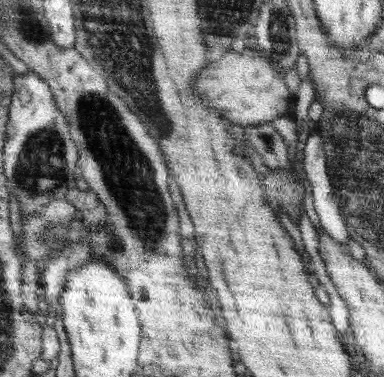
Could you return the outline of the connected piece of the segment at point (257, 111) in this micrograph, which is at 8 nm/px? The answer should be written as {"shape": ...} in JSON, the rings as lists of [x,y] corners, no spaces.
{"shape":[[[244,50],[242,54],[228,52],[224,58],[208,62],[192,80],[192,88],[198,94],[206,110],[216,112],[220,120],[236,126],[256,126],[276,120],[290,102],[286,86],[268,58],[256,58],[256,52]]]}

